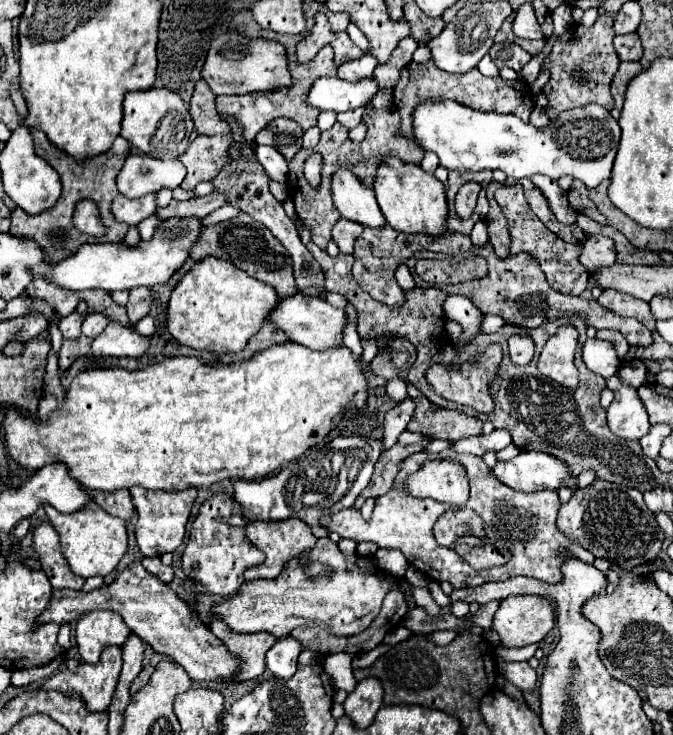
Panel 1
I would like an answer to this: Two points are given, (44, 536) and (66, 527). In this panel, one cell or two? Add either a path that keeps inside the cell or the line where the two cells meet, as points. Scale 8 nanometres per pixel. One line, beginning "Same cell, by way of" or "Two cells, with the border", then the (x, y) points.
Two cells, with the border (49, 522), (60, 537), (61, 555), (65, 558), (65, 563), (68, 563), (69, 571), (72, 571), (73, 575), (85, 579)

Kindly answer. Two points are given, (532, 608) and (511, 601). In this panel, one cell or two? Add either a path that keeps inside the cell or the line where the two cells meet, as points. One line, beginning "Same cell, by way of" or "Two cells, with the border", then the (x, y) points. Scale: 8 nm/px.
Same cell, by way of (522, 605)

